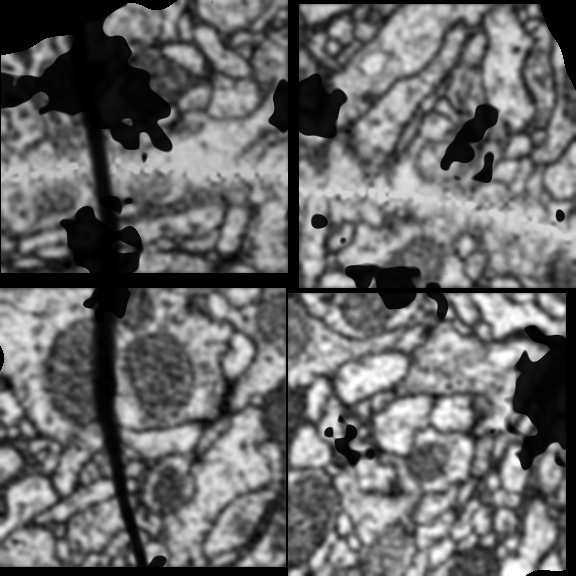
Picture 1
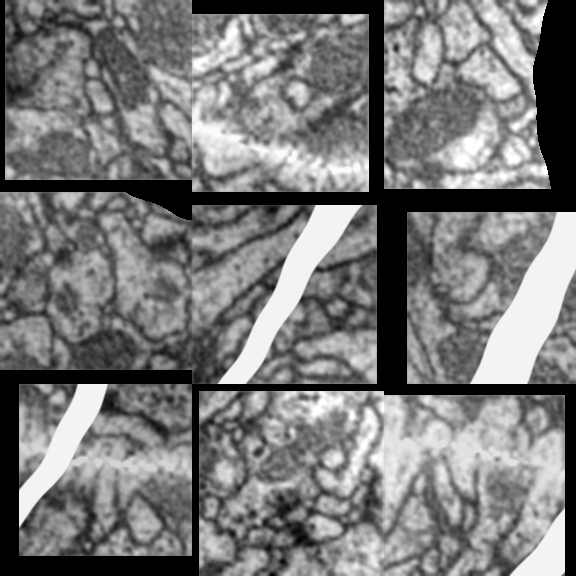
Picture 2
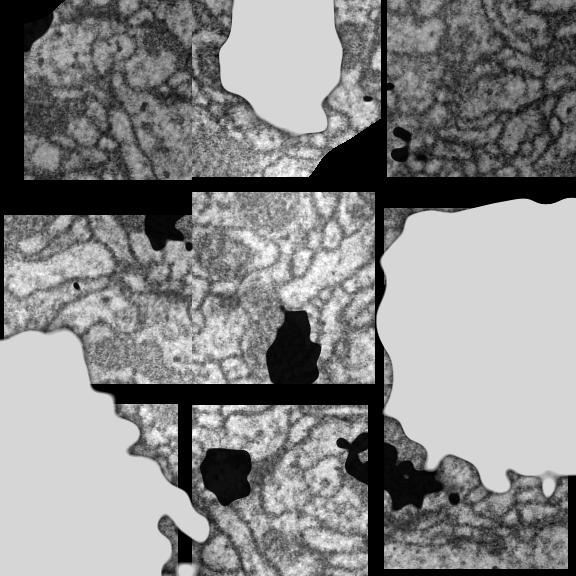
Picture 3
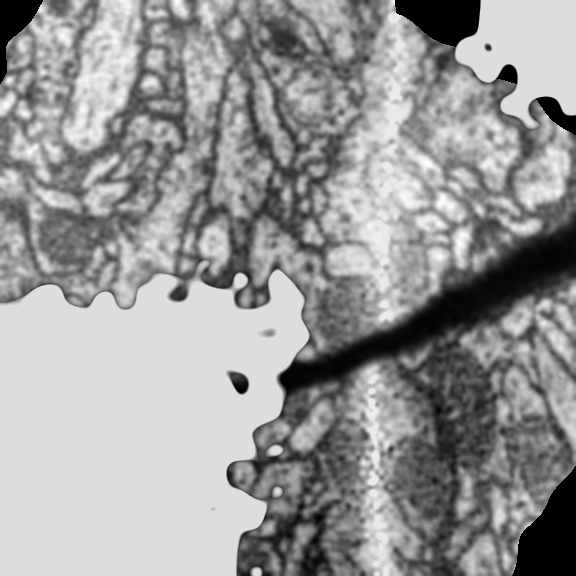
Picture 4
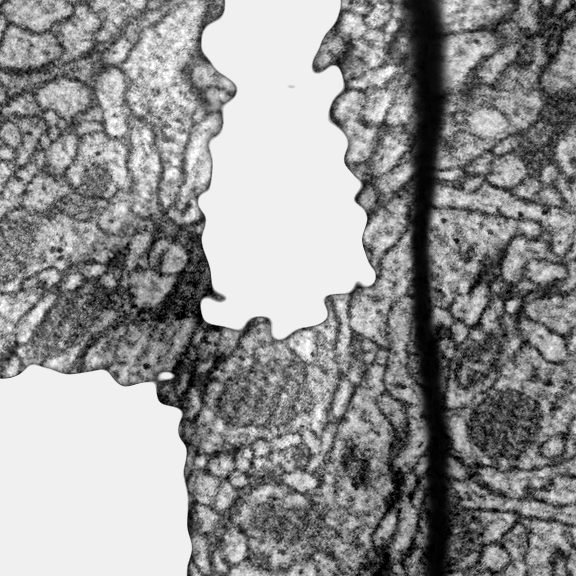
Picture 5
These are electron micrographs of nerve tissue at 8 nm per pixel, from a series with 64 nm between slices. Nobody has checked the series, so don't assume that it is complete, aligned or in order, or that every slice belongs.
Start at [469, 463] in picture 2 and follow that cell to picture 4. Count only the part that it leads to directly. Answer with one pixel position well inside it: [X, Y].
[99, 202]

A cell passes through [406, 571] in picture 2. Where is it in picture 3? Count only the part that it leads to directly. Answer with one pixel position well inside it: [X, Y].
[85, 132]

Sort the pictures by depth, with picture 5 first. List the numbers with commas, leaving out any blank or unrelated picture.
5, 3, 1, 4, 2

